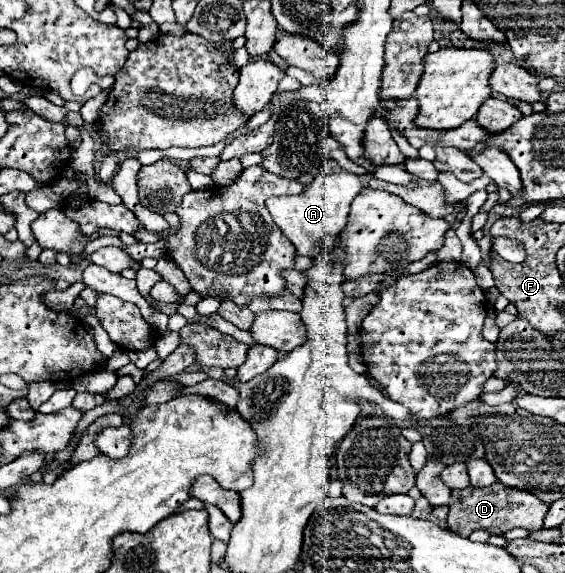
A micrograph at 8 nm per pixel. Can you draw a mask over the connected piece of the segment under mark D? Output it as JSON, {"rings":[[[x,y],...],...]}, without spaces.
{"rings":[[[500,482],[486,486],[486,488],[462,488],[452,490],[450,498],[450,514],[448,514],[448,526],[458,532],[460,536],[470,536],[474,530],[488,530],[492,534],[504,534],[512,528],[526,528],[530,532],[542,528],[542,520],[548,512],[548,504],[538,500],[532,492],[526,490],[514,490],[506,488]]]}

